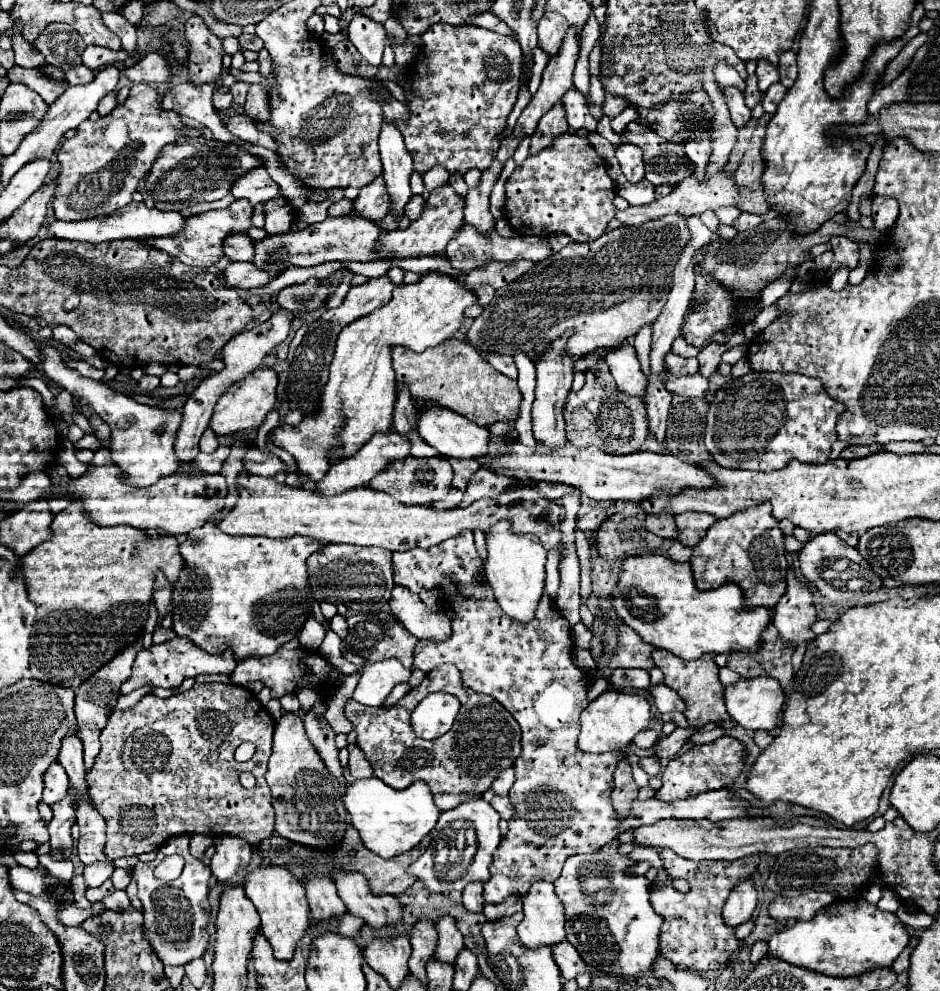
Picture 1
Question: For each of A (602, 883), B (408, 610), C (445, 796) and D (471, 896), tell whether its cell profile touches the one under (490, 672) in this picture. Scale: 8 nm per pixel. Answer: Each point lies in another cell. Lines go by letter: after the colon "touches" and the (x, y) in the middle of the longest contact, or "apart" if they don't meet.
A: touches (571, 856)
B: touches (450, 633)
C: touches (490, 696)
D: touches (482, 893)

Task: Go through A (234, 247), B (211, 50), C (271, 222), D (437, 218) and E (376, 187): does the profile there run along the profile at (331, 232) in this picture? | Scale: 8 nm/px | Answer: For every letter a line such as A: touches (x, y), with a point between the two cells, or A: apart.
A: touches (253, 250)
B: apart
C: touches (280, 234)
D: touches (378, 246)
E: touches (367, 218)

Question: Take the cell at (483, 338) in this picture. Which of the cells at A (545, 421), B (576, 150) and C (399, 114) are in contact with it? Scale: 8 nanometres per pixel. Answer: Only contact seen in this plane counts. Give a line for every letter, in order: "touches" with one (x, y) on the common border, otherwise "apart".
A: touches (564, 347)
B: touches (589, 240)
C: apart

